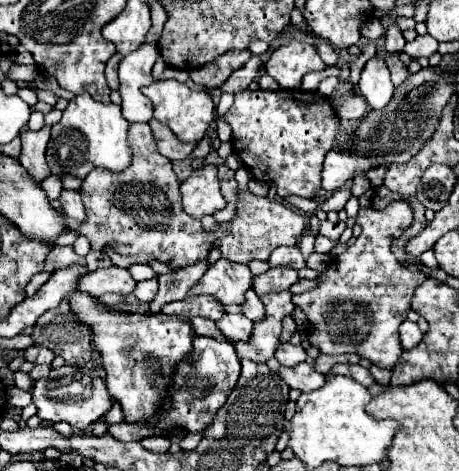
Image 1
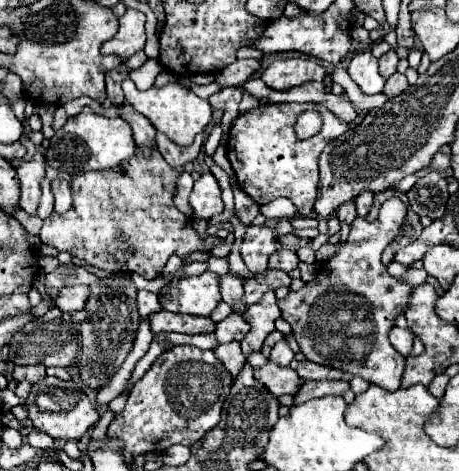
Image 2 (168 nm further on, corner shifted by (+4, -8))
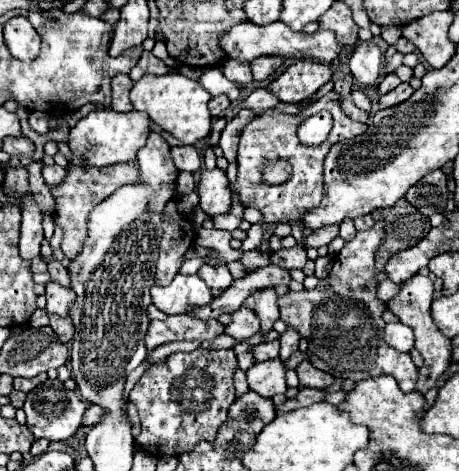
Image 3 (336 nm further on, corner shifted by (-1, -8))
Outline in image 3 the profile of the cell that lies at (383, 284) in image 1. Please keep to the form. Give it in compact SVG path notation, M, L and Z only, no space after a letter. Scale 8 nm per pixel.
M382 222L374 224L370 230L358 232L354 240L346 242L334 258L328 278L320 280L314 290L288 292L278 298L280 318L308 340L308 360L316 368L332 374L334 378L348 378L352 382L366 380L374 374L390 374L396 378L402 392L412 392L418 368L414 366L410 354L390 348L382 340L382 312L386 310L386 304L376 298L378 282L374 280L374 254L382 242L382 236Z

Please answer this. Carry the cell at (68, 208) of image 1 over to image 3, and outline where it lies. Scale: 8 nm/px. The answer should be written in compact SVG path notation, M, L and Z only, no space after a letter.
M52 164L52 166L42 166L42 176L44 176L44 180L46 180L46 184L50 186L50 188L54 188L54 186L58 186L62 180L64 180L64 176L66 176L66 170L62 168L62 166L58 166L58 164Z

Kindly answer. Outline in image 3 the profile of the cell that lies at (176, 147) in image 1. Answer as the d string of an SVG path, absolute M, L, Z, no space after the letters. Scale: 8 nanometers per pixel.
M180 146L172 148L172 160L178 170L182 172L198 172L200 170L200 158L194 146Z

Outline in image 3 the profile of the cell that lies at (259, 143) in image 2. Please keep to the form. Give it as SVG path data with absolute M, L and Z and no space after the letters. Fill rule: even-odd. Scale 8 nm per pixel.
M332 90L328 92L322 100L310 104L306 110L302 110L296 116L290 114L278 114L274 110L266 110L262 114L258 114L242 132L240 136L240 148L238 148L238 176L234 182L234 194L238 198L238 202L248 208L254 206L256 210L262 212L262 222L266 224L278 224L278 222L298 222L300 216L312 208L316 208L322 200L322 192L324 192L324 158L328 154L328 150L340 142L340 140L352 140L356 136L362 136L366 132L366 124L362 122L354 122L350 120L342 106L340 106L340 96ZM320 110L328 110L334 116L334 128L330 132L330 136L318 146L304 146L300 144L296 130L300 126L300 122ZM278 158L284 158L292 164L292 178L286 184L280 186L266 186L262 182L262 168Z

